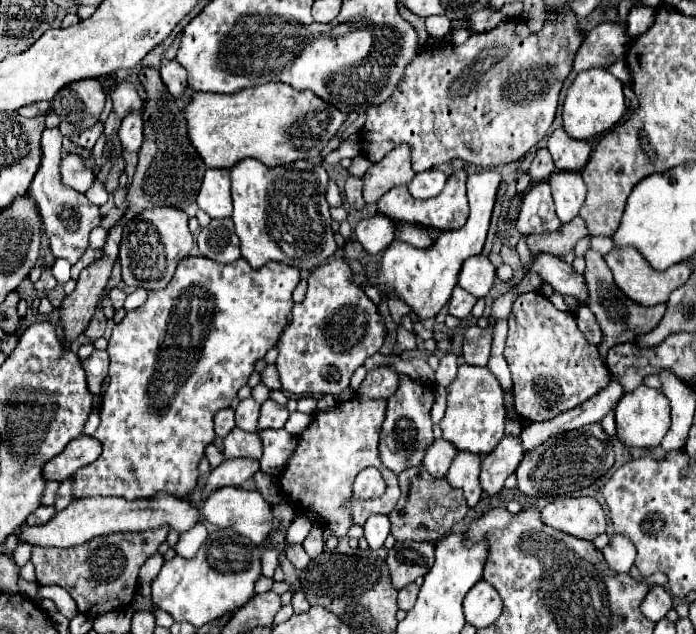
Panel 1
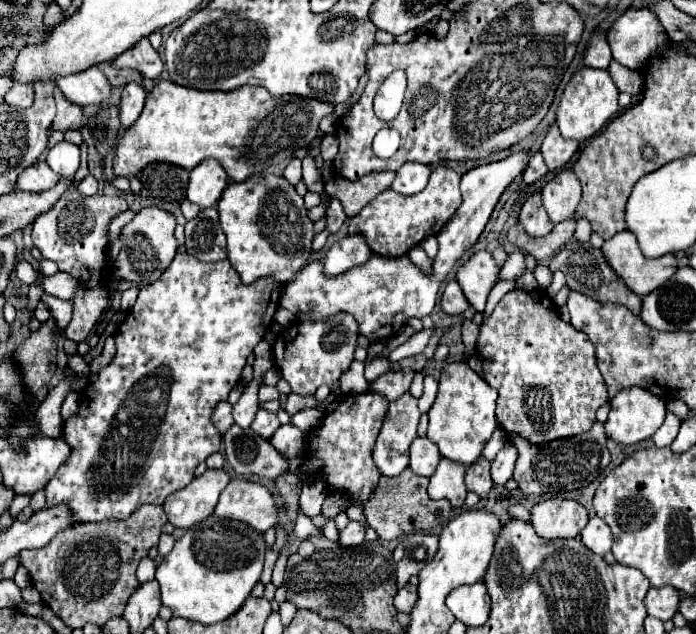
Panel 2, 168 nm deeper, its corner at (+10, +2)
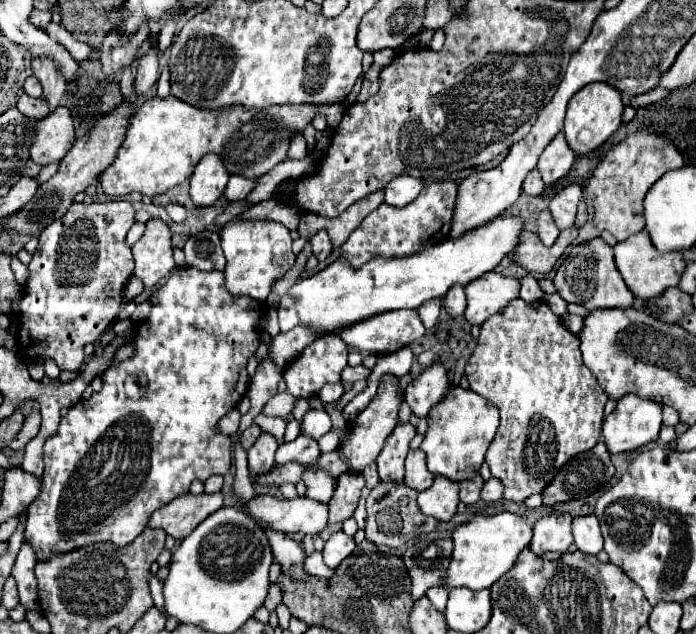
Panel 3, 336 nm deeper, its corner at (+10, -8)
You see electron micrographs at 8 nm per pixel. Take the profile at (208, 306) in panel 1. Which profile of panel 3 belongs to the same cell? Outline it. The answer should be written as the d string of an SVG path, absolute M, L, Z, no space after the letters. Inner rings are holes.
M176 268L166 282L156 290L156 294L150 298L156 304L150 310L150 316L146 322L138 324L134 330L134 344L136 344L136 358L118 362L110 366L104 376L104 388L98 394L92 394L88 400L80 400L76 406L68 408L58 424L56 434L44 442L44 476L42 476L42 492L40 496L30 504L28 508L28 518L26 518L26 528L24 528L24 542L32 544L36 552L36 560L42 562L44 558L50 558L52 554L62 554L68 550L78 550L80 546L88 546L94 542L114 542L116 546L128 546L134 538L142 534L146 528L148 518L152 516L154 510L166 506L174 498L188 494L190 484L194 480L206 482L214 474L228 474L232 466L232 438L230 436L220 436L218 432L218 422L224 414L228 414L232 408L238 406L242 396L246 394L248 388L248 372L246 364L248 358L256 352L260 344L260 336L254 326L248 326L248 320L244 320L246 308L251 308L254 300L247 296L234 296L226 290L224 286L224 274L222 272L202 272L194 268Z

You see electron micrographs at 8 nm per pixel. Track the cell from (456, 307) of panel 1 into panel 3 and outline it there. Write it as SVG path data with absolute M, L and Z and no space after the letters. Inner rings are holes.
M456 284L456 286L452 286L448 292L446 292L446 296L444 296L444 308L446 308L446 312L452 316L452 318L456 318L456 316L462 316L464 314L464 310L466 310L466 296L464 296L464 286L460 286L460 284Z

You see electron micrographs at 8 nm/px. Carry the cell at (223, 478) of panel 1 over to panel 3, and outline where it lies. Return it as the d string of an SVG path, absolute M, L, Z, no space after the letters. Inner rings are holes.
M184 494L164 508L156 510L148 520L148 528L162 528L176 540L184 540L202 520L222 508L222 494Z

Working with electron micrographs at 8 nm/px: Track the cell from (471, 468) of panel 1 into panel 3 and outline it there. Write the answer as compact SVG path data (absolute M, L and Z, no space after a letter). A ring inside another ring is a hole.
M436 476L434 484L418 494L422 514L432 516L438 522L448 522L456 514L458 502L458 484L444 476Z

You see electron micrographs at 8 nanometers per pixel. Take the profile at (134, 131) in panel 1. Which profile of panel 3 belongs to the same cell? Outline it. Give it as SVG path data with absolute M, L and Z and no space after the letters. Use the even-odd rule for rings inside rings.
M156 44L150 46L150 50L138 60L138 74L134 80L134 92L142 94L150 86L156 84L158 80L158 54L156 54Z

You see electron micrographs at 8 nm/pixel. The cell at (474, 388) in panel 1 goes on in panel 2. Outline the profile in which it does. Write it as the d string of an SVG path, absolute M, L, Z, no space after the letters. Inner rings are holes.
M466 362L444 364L440 374L438 396L428 412L428 438L440 448L440 454L444 458L460 462L464 466L480 458L484 444L496 430L496 398L498 392L484 378L480 378Z

